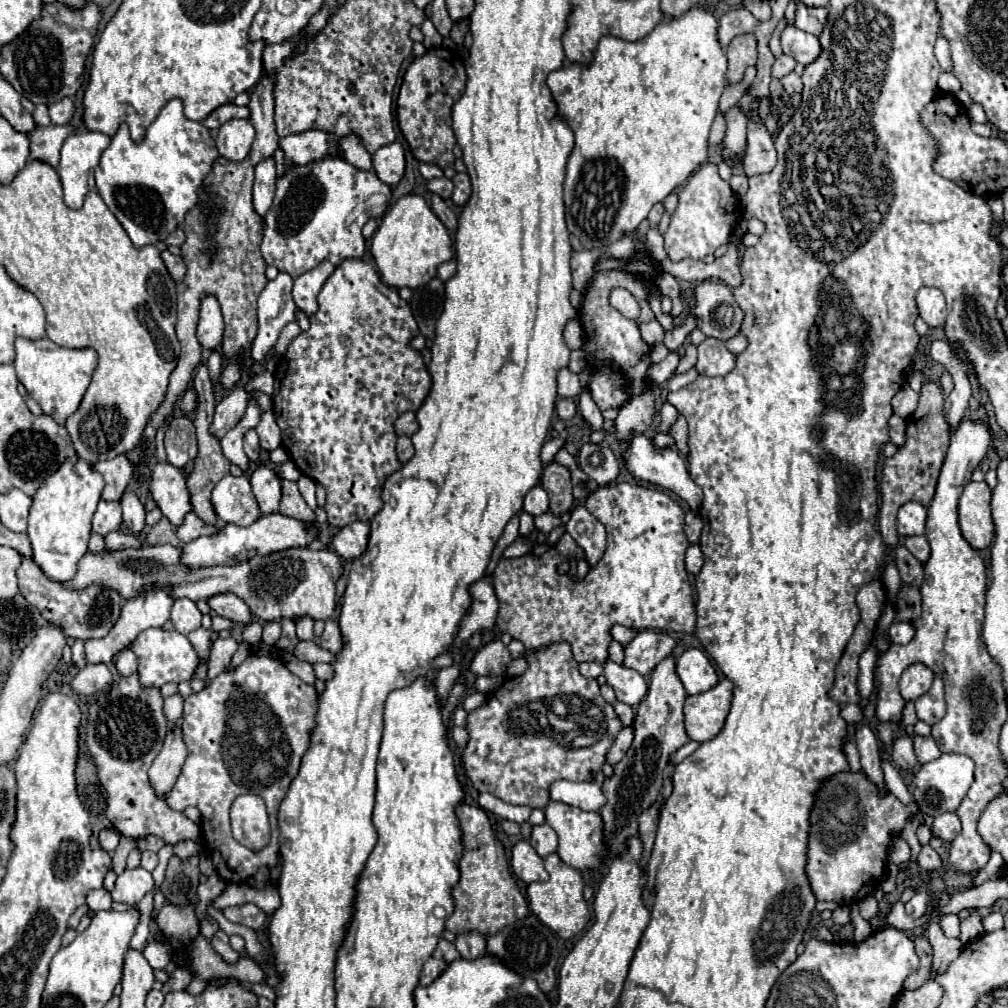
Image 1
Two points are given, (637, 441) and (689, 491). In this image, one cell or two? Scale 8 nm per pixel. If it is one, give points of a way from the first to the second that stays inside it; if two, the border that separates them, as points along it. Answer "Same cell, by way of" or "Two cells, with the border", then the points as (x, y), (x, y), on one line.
Same cell, by way of (654, 462)

